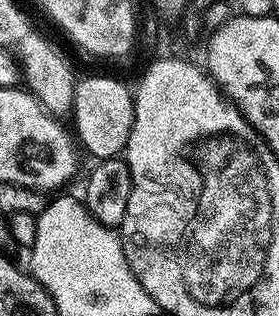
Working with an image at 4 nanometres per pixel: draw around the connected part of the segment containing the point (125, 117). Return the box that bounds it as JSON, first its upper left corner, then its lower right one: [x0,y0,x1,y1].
[74,75,135,160]

